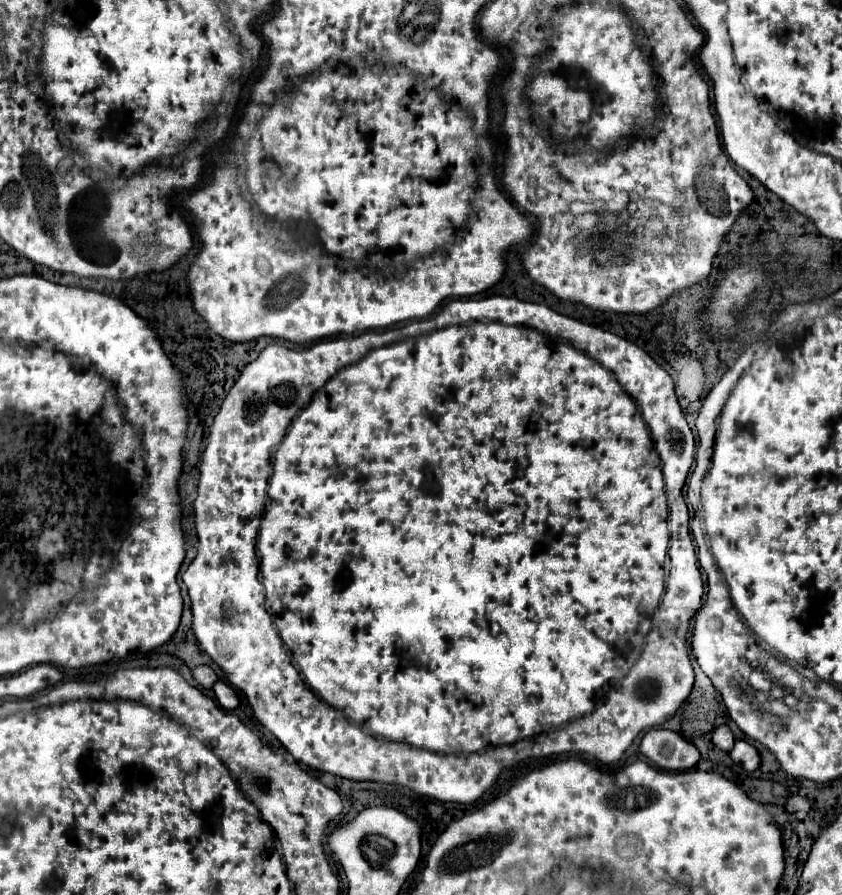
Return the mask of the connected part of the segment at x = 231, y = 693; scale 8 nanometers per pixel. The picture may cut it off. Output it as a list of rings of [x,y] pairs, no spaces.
[[[216,681],[212,689],[214,689],[214,695],[216,695],[218,703],[220,703],[226,711],[232,711],[232,709],[238,707],[240,699],[238,699],[236,691],[234,691],[230,685],[226,685],[226,683],[222,683],[222,681]]]

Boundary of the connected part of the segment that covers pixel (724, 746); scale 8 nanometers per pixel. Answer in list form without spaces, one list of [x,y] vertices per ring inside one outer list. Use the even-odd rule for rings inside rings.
[[[720,725],[720,727],[714,731],[714,735],[712,735],[712,743],[714,743],[716,747],[720,747],[722,751],[730,751],[732,745],[734,745],[734,735],[732,735],[730,727],[728,727],[728,725]]]

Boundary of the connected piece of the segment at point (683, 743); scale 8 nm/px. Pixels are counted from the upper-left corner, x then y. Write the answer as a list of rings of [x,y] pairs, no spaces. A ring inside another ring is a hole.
[[[668,729],[648,731],[642,737],[640,753],[646,755],[654,765],[668,771],[692,769],[700,761],[700,751],[678,733]]]

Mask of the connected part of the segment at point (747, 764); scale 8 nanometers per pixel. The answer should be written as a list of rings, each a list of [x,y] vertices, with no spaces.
[[[736,741],[734,749],[730,751],[730,757],[734,763],[742,765],[746,771],[756,771],[760,767],[760,755],[754,745],[748,741]]]

